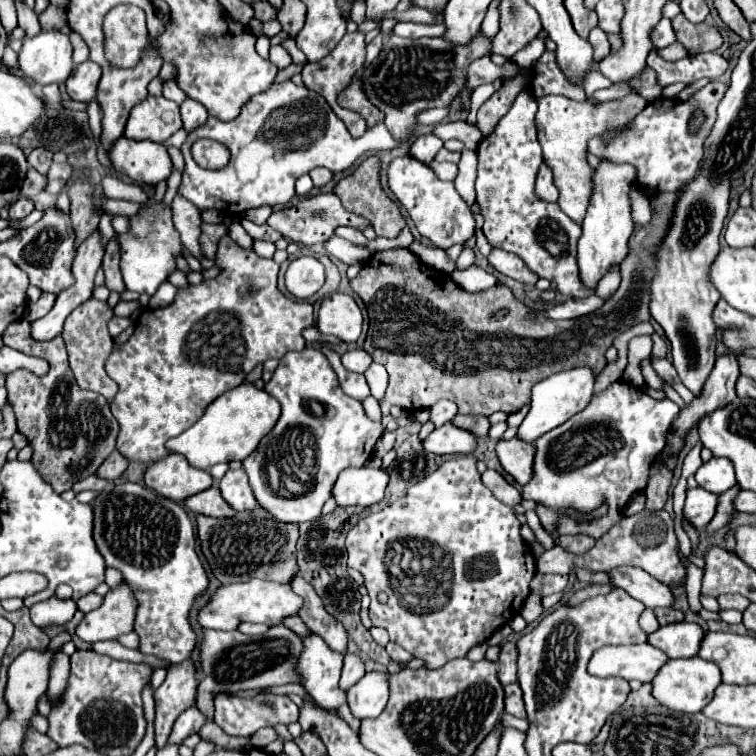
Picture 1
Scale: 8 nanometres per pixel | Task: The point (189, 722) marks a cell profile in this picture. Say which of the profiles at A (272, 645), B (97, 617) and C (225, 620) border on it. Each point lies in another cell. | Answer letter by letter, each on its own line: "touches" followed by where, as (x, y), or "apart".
A: touches (201, 712)
B: apart
C: apart

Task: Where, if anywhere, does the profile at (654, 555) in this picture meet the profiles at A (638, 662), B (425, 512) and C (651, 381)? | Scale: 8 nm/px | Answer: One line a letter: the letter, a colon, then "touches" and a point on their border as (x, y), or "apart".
A: apart
B: touches (535, 564)
C: apart

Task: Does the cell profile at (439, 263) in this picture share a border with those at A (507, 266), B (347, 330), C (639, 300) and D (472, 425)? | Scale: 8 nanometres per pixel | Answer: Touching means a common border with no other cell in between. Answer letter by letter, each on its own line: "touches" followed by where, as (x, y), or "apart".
A: apart
B: apart
C: touches (425, 263)
D: apart

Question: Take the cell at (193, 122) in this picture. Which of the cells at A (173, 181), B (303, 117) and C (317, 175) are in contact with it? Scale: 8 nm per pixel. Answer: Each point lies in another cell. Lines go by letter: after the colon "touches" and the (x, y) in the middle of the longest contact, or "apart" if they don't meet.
A: apart
B: touches (199, 127)
C: apart

